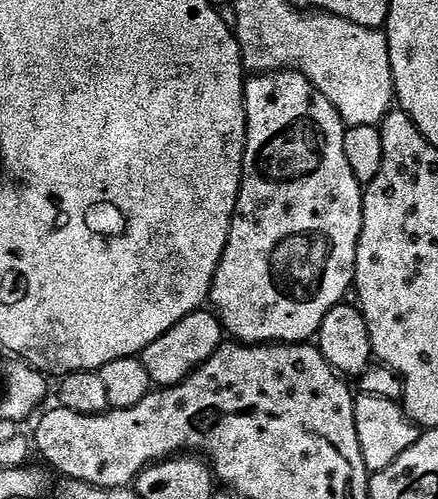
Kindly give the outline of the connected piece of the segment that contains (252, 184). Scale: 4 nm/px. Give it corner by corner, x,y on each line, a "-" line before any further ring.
299,69
253,74
244,84
244,108
248,118
244,176
210,303
233,340
253,345
307,343
319,336
326,313
345,302
344,294
353,290
364,187
346,161
344,120

